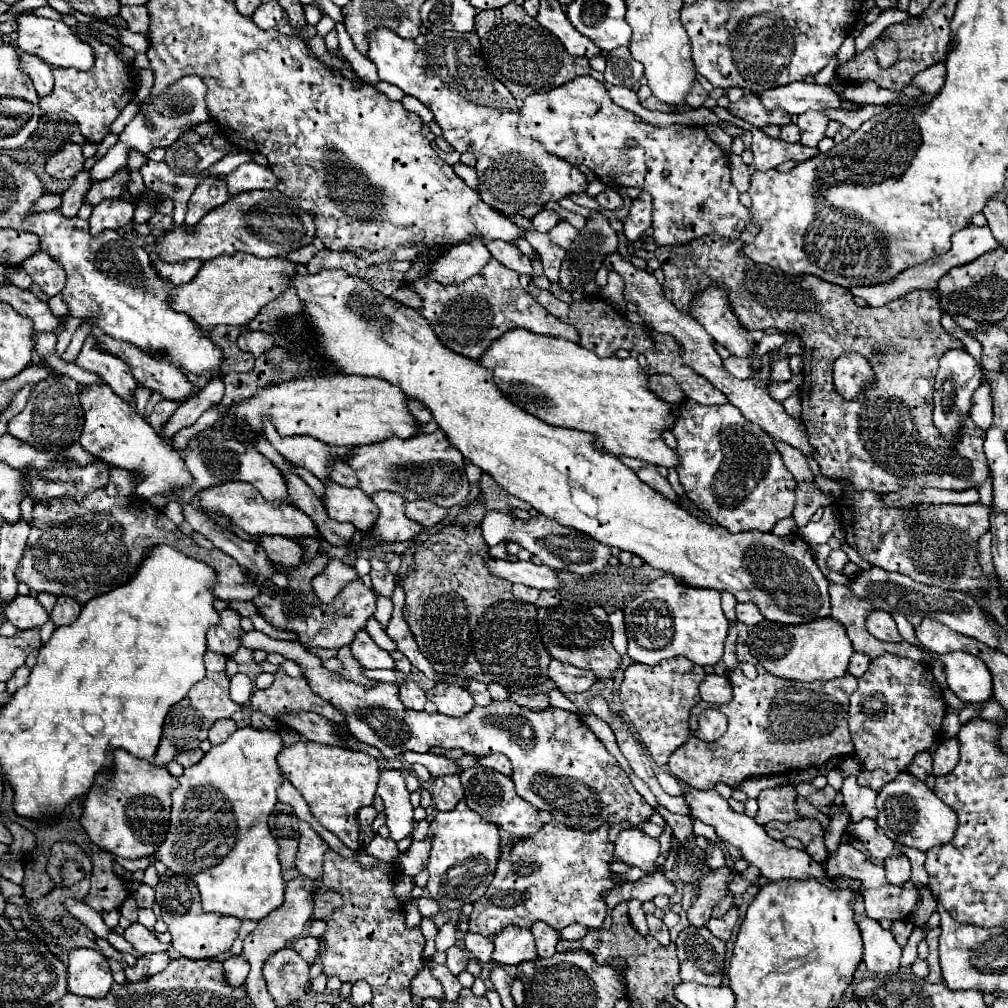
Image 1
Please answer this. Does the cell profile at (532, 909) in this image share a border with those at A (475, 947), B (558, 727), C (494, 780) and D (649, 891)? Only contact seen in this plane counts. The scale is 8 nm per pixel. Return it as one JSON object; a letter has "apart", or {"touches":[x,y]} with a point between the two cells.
{"A":{"touches":[480,934]},"B":{"touches":[580,828]},"C":{"touches":[530,836]},"D":{"touches":[610,890]}}

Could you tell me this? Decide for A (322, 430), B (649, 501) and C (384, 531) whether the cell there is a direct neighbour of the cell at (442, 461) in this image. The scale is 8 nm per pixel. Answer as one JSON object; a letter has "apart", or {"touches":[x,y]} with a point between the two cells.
{"A":{"touches":[387,438]},"B":{"touches":[451,444]},"C":{"touches":[391,492]}}

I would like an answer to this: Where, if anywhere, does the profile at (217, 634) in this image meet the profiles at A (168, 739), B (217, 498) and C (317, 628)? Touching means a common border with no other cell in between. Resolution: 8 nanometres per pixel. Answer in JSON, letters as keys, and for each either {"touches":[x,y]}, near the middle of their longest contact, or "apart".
{"A":{"touches":[218,653]},"B":"apart","C":"apart"}

